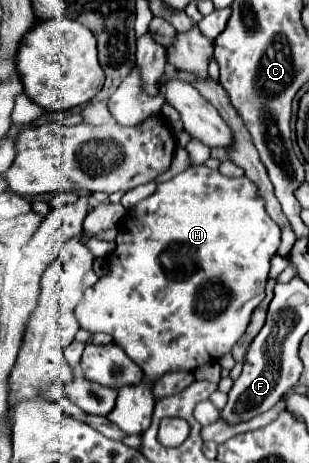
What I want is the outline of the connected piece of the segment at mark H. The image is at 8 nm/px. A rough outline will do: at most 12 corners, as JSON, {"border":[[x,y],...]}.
{"border":[[206,165],[124,219],[80,329],[152,385],[230,353],[280,229],[258,187]]}

